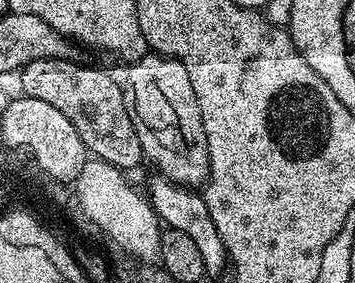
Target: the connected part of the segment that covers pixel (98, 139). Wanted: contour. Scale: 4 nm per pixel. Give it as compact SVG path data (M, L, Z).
M37 58L26 64L17 79L23 89L22 95L41 98L56 110L61 110L69 122L81 134L81 142L96 160L109 162L115 168L130 170L145 157L137 130L127 109L127 97L122 83L119 84L103 68L90 68L79 60L58 60L57 58Z

